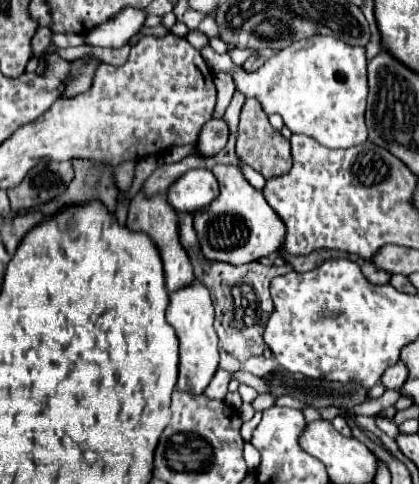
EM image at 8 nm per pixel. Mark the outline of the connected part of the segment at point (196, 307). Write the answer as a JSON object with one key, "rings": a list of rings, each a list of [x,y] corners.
{"rings":[[[194,279],[190,285],[170,293],[166,319],[176,329],[176,335],[180,339],[180,375],[176,387],[180,391],[200,395],[218,369],[218,335],[212,327],[214,305],[206,285],[200,279]]]}

